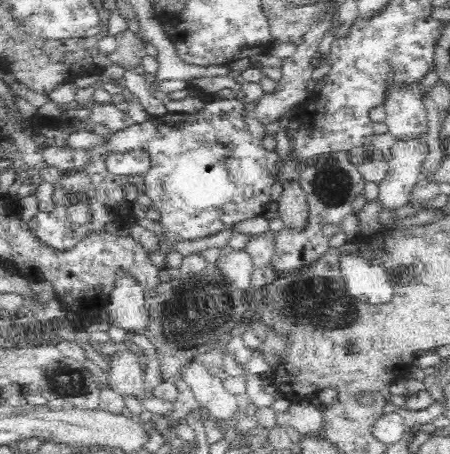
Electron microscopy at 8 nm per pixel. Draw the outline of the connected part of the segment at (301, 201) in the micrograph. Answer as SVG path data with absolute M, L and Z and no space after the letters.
M298 180L283 184L278 200L278 216L284 226L293 232L303 232L309 226L309 212L306 194L301 190Z

